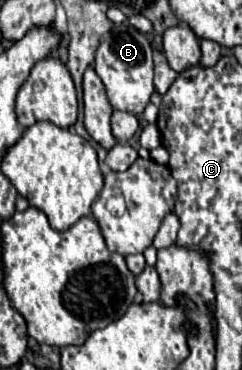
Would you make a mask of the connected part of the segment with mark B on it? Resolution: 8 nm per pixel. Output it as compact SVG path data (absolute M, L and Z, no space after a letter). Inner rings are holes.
M125 23L115 25L101 39L95 51L95 71L107 89L107 97L113 109L131 111L135 115L143 113L143 109L149 103L149 97L155 91L153 89L153 49L143 33L139 33L135 27Z

